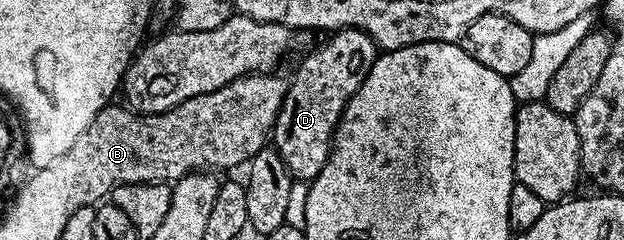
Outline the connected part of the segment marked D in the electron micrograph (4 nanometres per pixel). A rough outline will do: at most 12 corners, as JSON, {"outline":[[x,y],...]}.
{"outline":[[330,32],[290,76],[275,152],[313,180],[345,105],[381,54]]}

